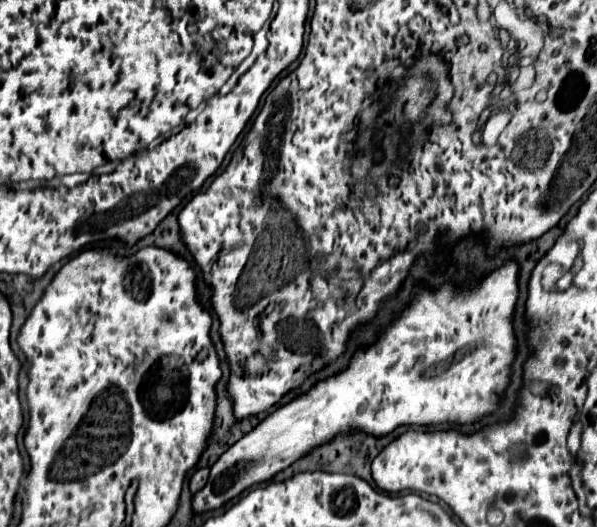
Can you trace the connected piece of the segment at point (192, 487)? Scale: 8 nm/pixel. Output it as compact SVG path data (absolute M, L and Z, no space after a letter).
M197 468L189 478L189 492L191 494L199 492L199 488L203 488L203 484L207 482L207 476L209 476L209 468Z

